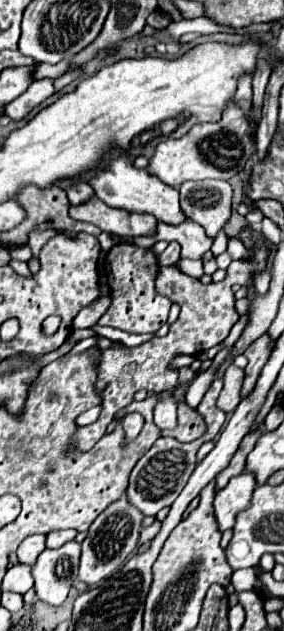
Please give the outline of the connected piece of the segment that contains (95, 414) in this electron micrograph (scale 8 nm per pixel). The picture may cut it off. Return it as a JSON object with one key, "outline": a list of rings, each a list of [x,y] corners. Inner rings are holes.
{"outline":[[[98,405],[98,407],[92,407],[92,409],[84,411],[84,413],[78,417],[78,425],[80,425],[80,427],[84,427],[84,425],[94,423],[94,421],[100,417],[100,413],[102,413],[102,405]]]}

